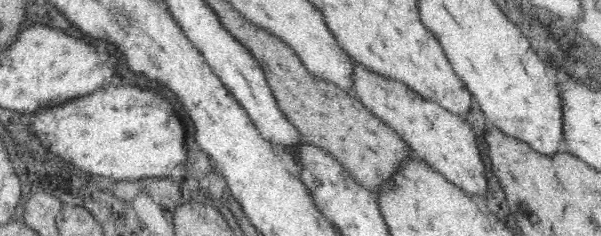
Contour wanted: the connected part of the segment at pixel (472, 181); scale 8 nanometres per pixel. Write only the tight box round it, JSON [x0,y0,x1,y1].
[353,60,487,198]

